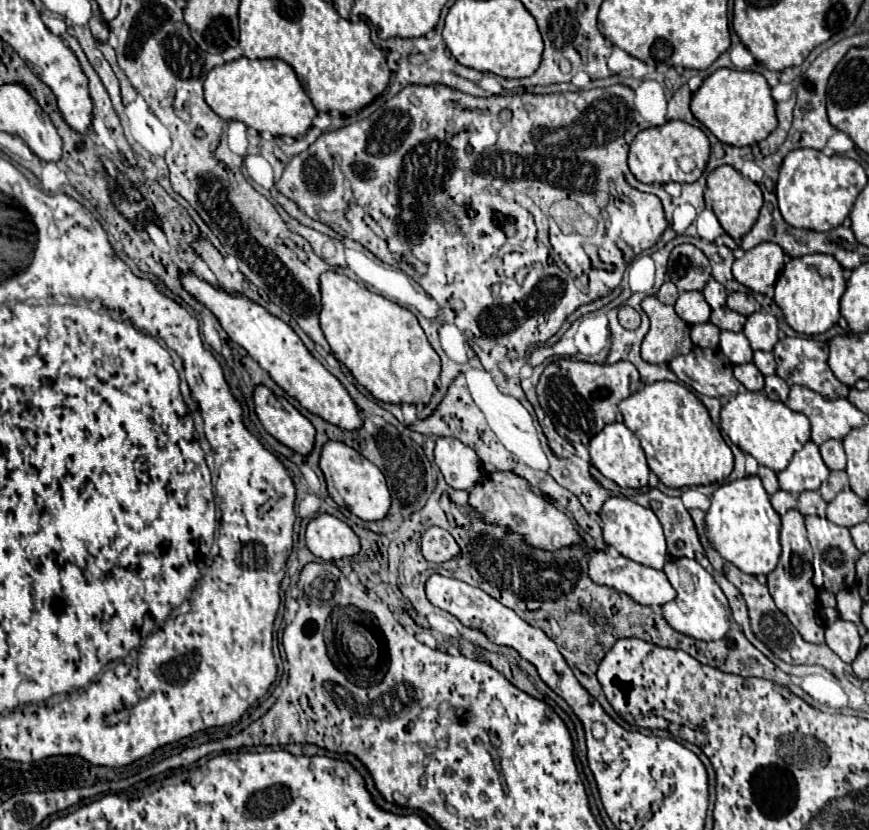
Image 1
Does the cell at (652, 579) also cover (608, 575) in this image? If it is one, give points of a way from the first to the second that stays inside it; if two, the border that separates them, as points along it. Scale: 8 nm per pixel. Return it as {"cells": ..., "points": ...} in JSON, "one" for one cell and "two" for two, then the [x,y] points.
{"cells":"one","points":[[627,584]]}

